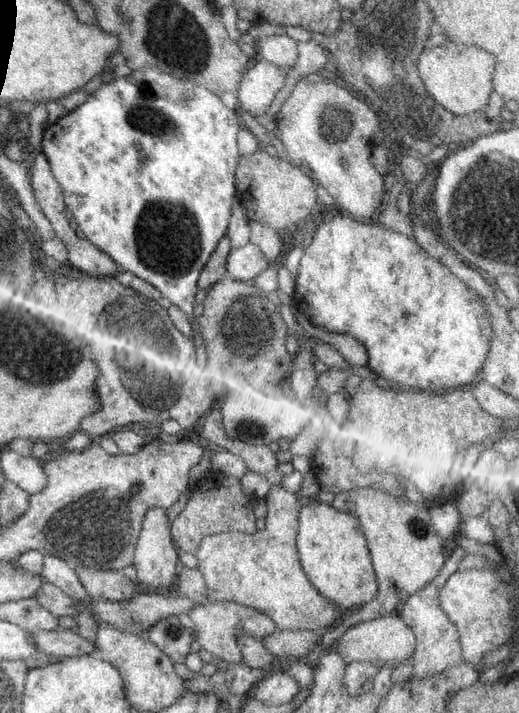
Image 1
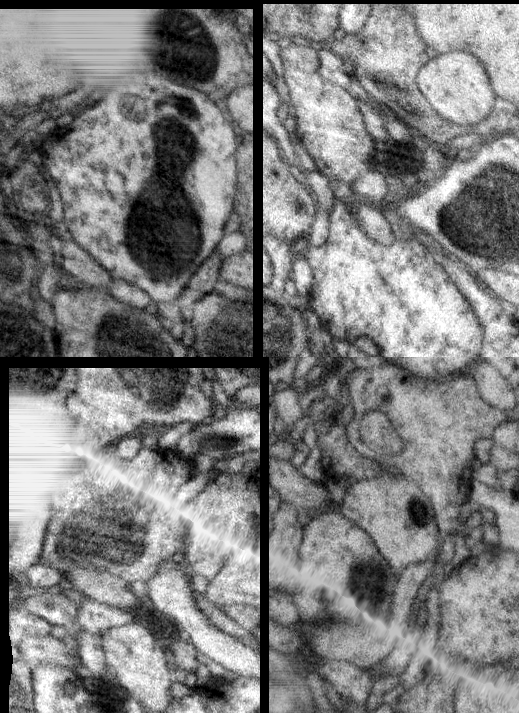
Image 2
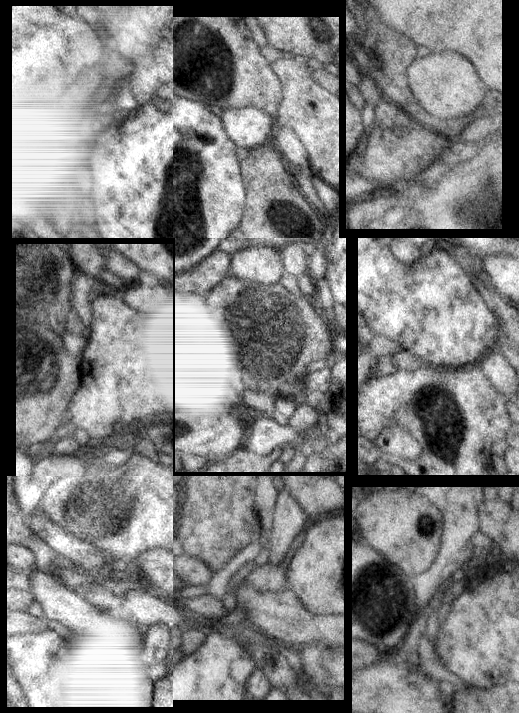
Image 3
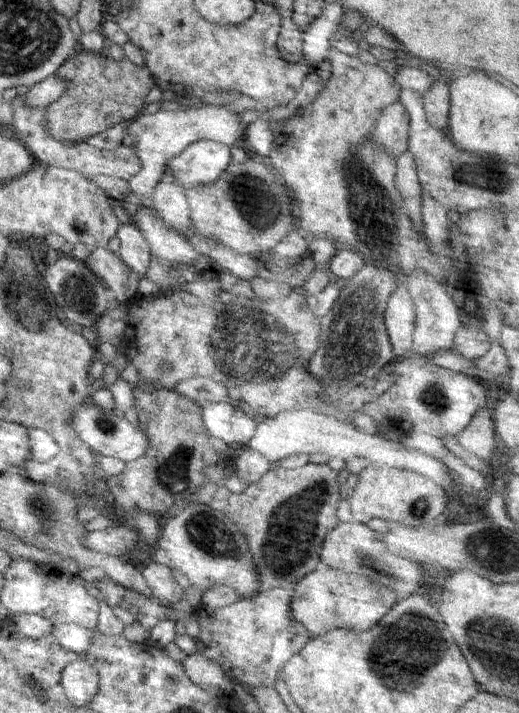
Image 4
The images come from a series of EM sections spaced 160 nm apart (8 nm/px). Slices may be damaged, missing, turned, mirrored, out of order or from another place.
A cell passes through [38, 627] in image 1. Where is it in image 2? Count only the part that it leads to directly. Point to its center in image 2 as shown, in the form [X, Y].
[22, 624]

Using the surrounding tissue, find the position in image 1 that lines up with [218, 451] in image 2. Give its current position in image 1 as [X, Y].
[222, 446]

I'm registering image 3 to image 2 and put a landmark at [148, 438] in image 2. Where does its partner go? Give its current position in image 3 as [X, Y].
[162, 437]

